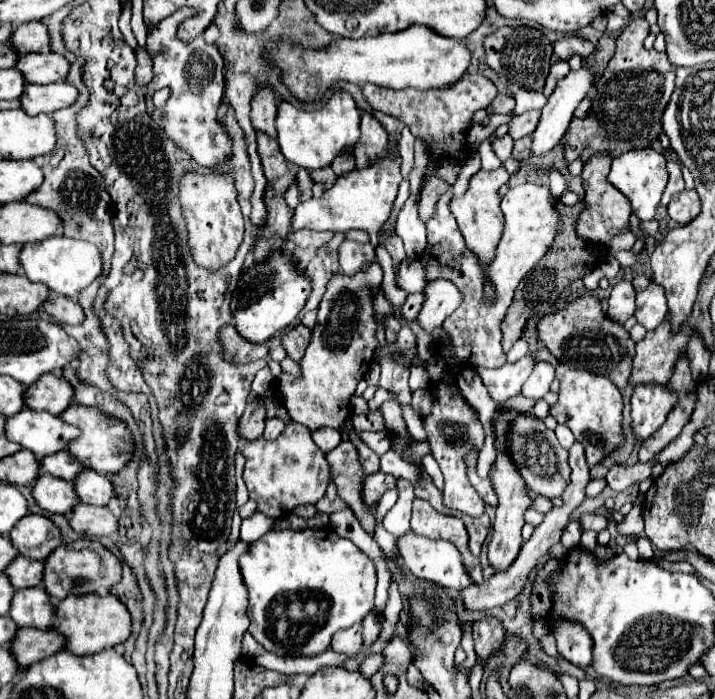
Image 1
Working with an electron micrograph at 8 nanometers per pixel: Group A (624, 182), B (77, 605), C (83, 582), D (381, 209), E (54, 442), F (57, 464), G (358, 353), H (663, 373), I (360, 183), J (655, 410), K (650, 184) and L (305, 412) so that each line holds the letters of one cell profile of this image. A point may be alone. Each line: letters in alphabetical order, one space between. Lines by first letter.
A K
B
C
D I
E
F
G L
H
J

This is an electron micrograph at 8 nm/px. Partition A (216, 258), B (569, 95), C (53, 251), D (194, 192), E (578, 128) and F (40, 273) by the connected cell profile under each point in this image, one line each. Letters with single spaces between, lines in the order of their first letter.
A D
B
C F
E

